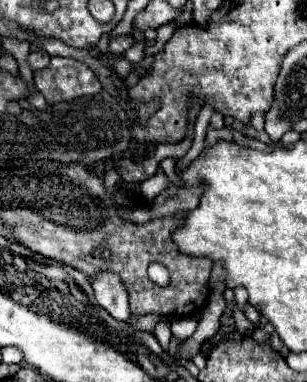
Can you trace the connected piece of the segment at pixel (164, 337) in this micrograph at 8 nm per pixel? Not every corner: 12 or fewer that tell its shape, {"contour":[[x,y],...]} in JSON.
{"contour":[[161,319],[154,335],[164,349],[168,349],[172,333],[171,322]]}

